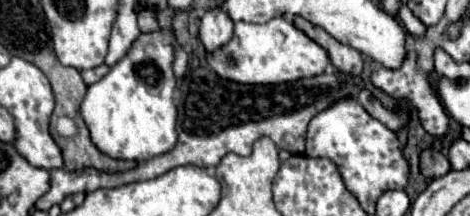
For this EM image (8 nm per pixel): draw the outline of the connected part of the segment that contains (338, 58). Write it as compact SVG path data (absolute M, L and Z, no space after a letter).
M295 17L293 23L295 23L297 29L301 29L307 37L311 37L315 43L319 43L329 53L329 61L331 61L331 65L335 69L339 69L339 71L343 71L347 75L353 75L353 77L361 75L363 55L357 49L339 43L335 37L327 35L327 31L323 31L321 27L315 27L313 23L309 23L303 17Z

